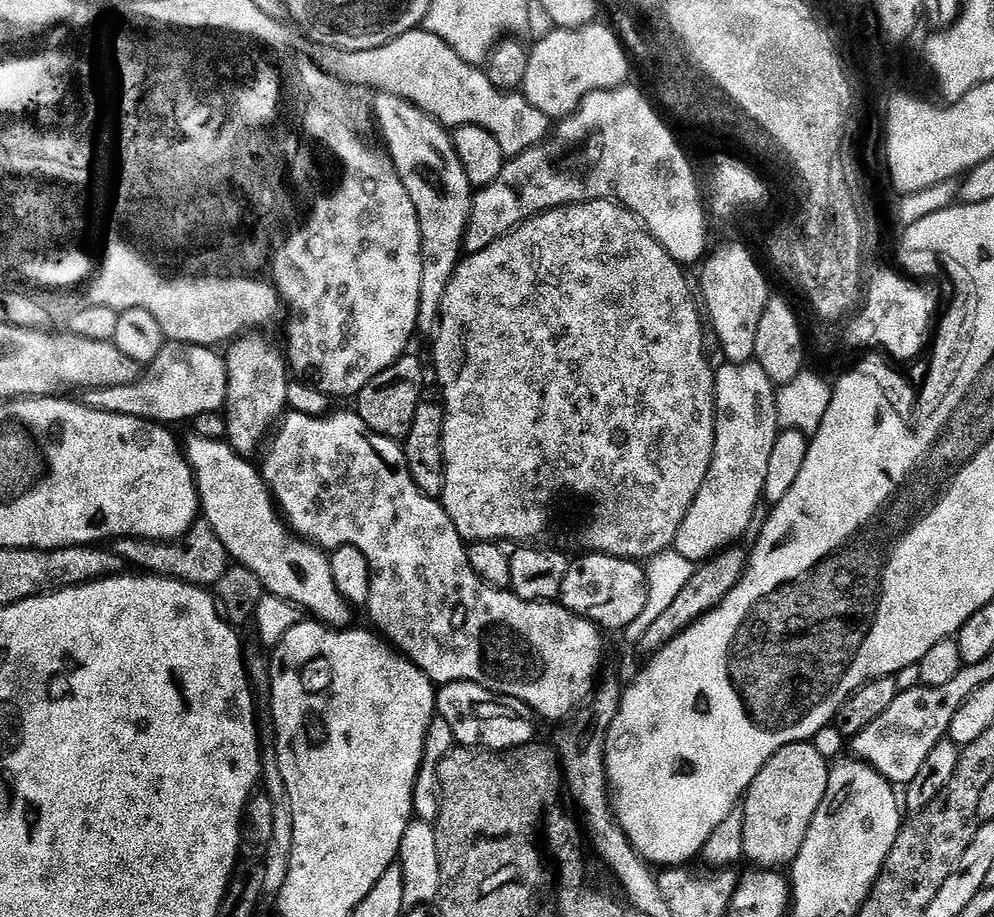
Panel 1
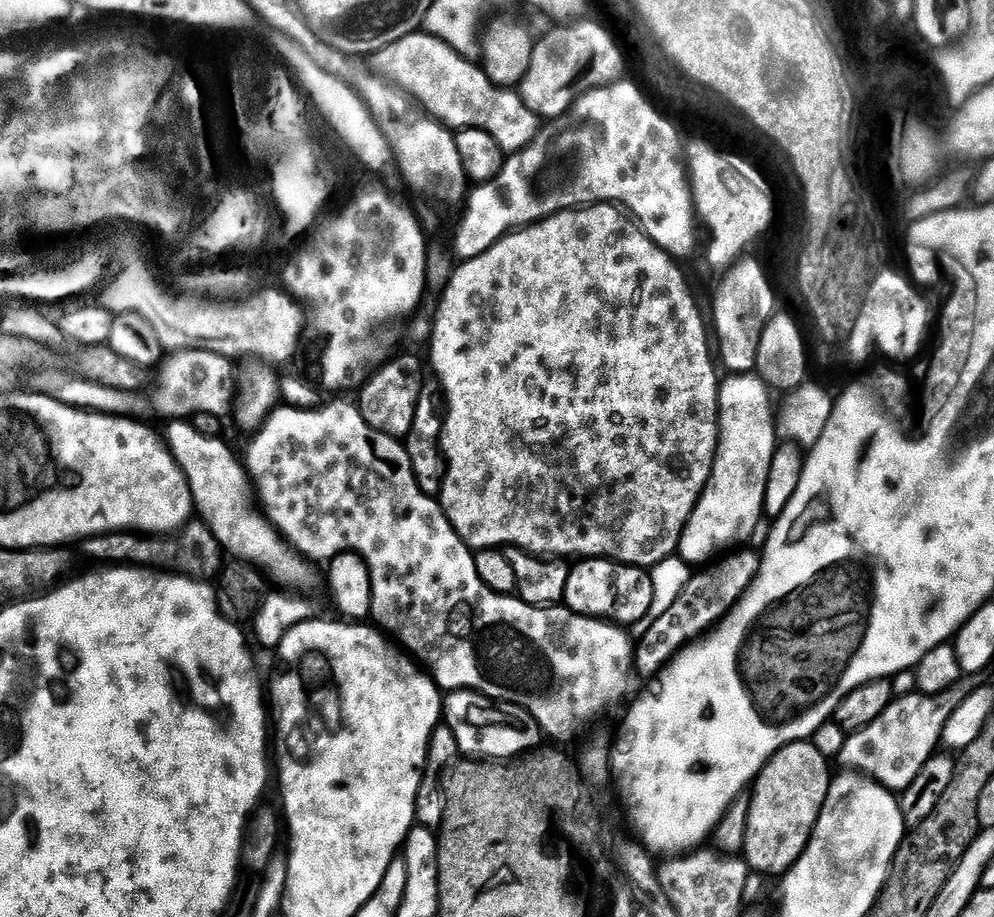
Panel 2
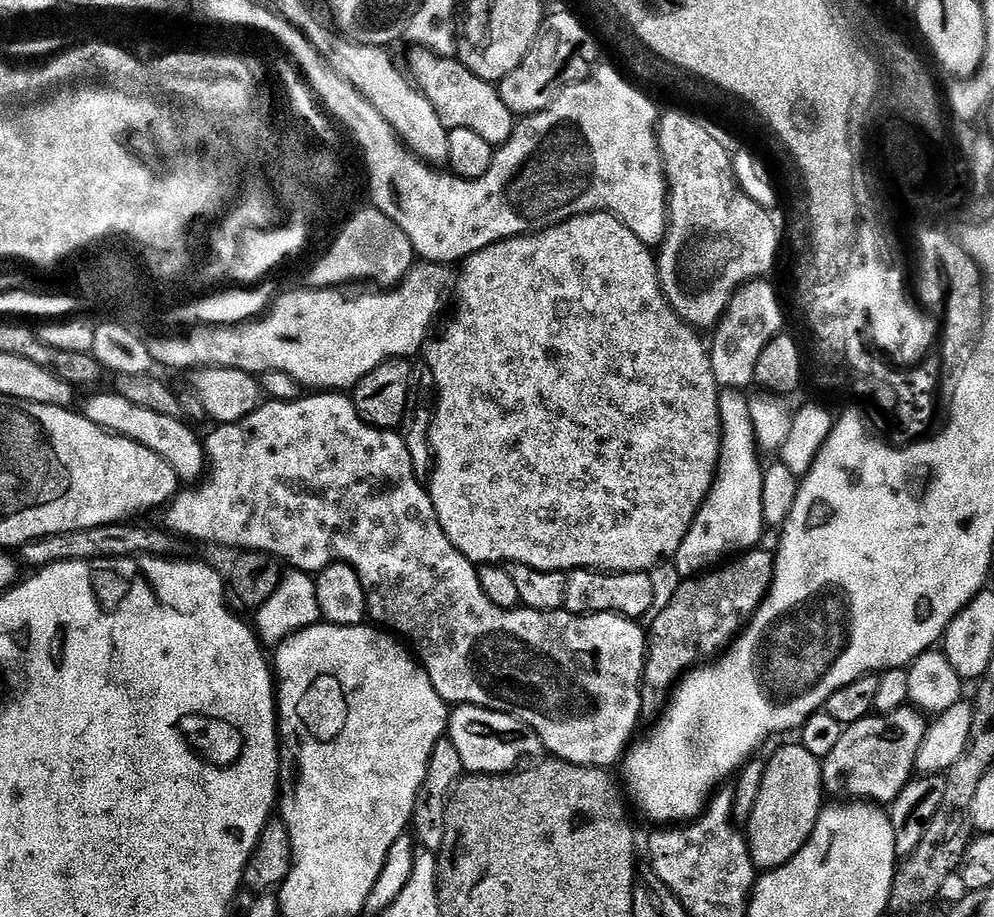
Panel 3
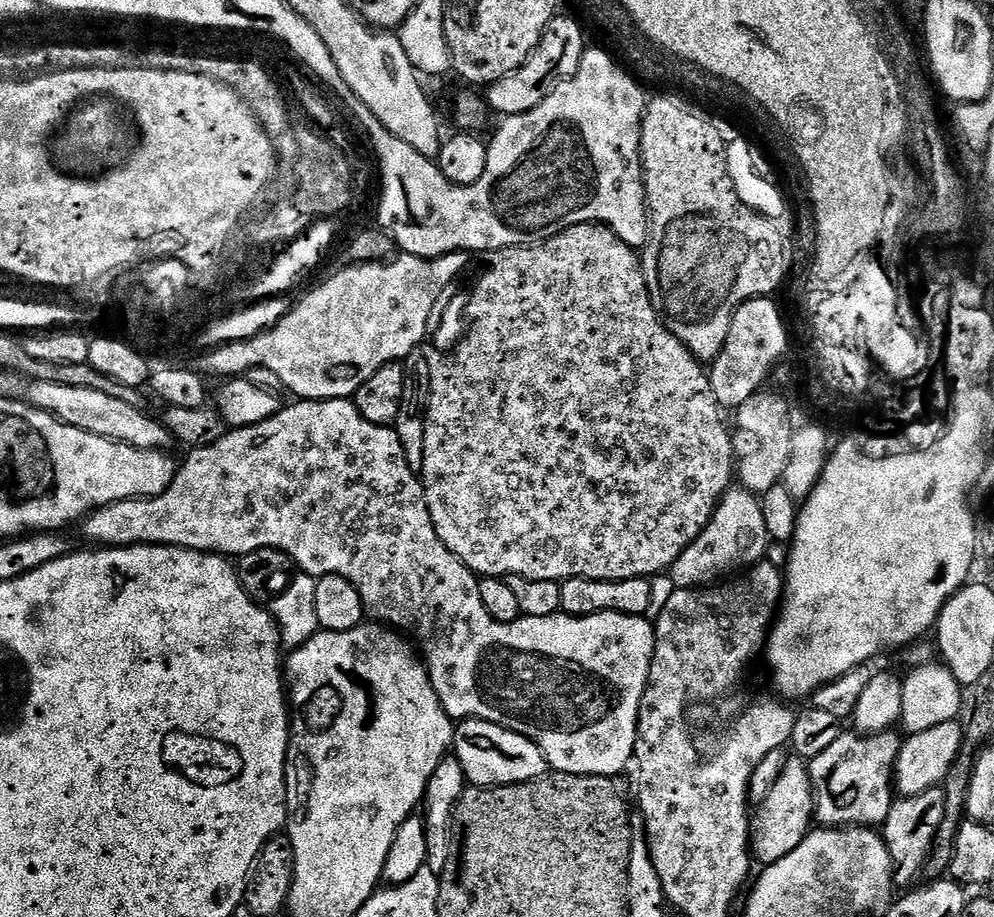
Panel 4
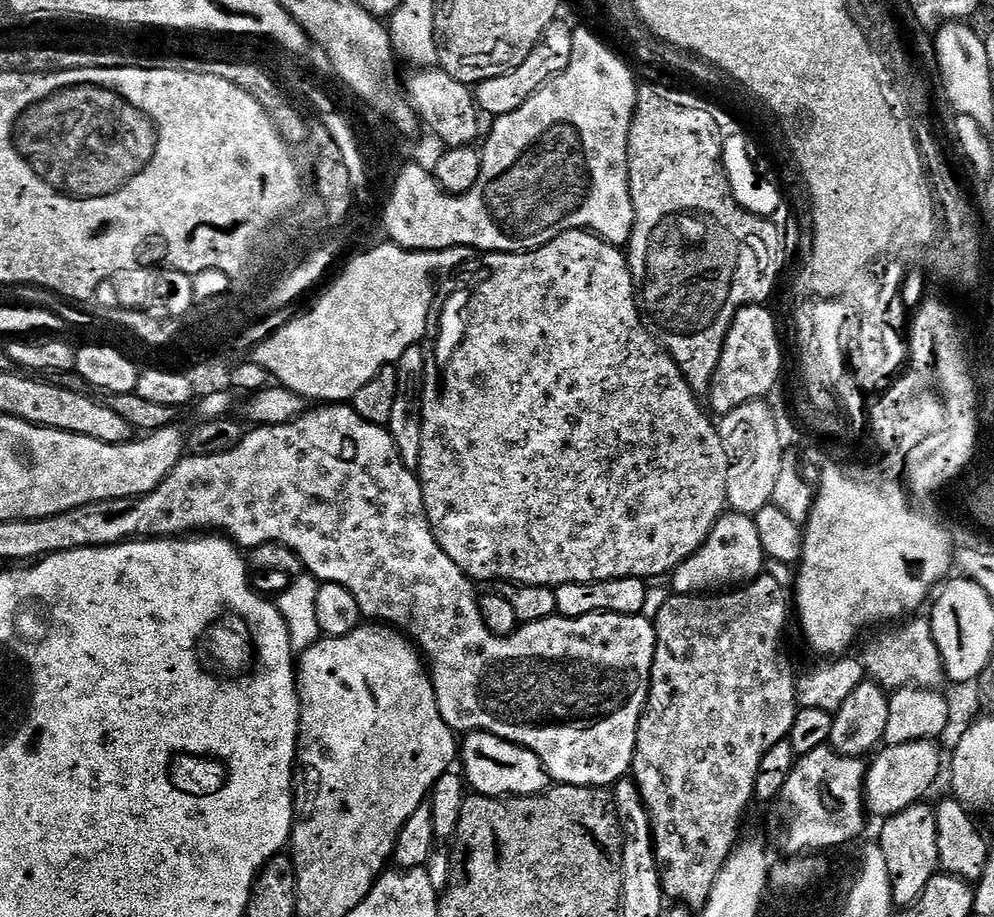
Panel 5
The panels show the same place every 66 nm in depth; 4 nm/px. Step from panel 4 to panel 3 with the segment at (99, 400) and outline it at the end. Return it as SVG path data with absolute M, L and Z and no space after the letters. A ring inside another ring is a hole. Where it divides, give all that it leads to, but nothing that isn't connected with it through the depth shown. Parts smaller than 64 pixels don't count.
M115 390L104 392L101 396L92 396L82 407L82 414L94 426L104 428L116 436L125 436L158 454L174 469L176 475L184 482L196 482L206 472L206 448L191 432L183 419L175 420L162 414L154 414L154 410L146 410L146 406L138 406L126 398L122 398Z

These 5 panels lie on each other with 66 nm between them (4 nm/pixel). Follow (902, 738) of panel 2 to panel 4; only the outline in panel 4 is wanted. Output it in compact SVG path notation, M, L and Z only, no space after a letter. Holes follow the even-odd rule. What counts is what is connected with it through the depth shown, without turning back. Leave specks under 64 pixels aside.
M848 730L838 742L822 750L808 764L815 796L815 819L829 828L883 825L894 803L894 773L901 745L901 733L896 730L876 735Z

